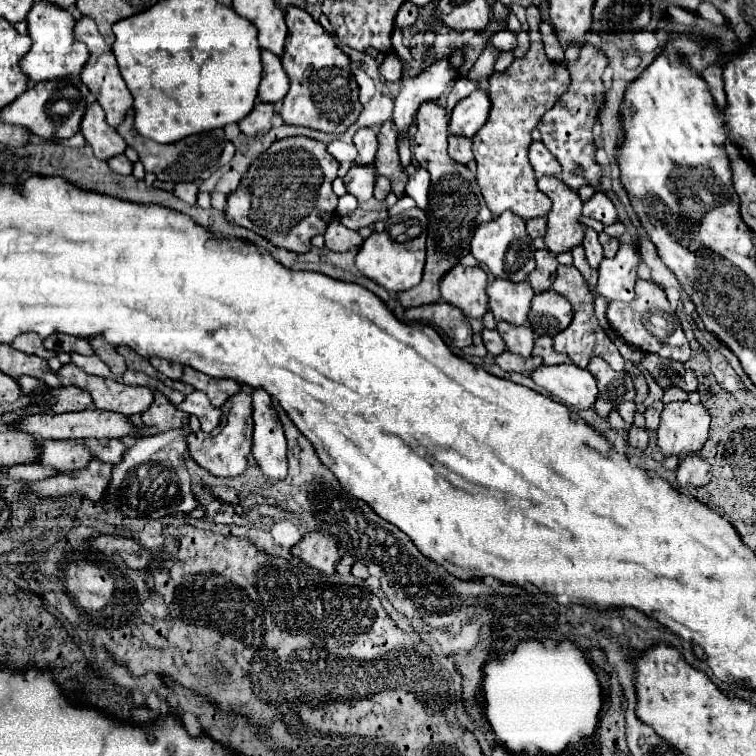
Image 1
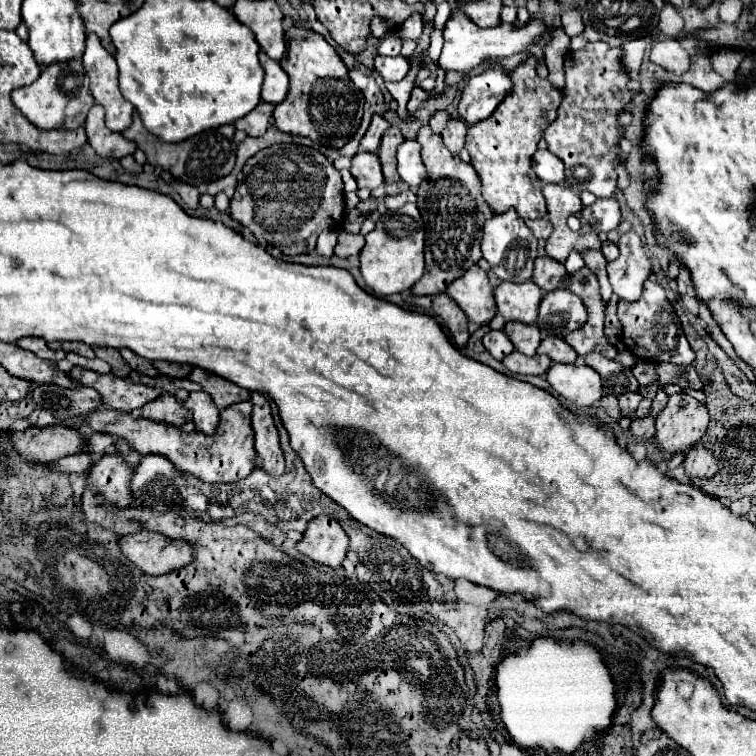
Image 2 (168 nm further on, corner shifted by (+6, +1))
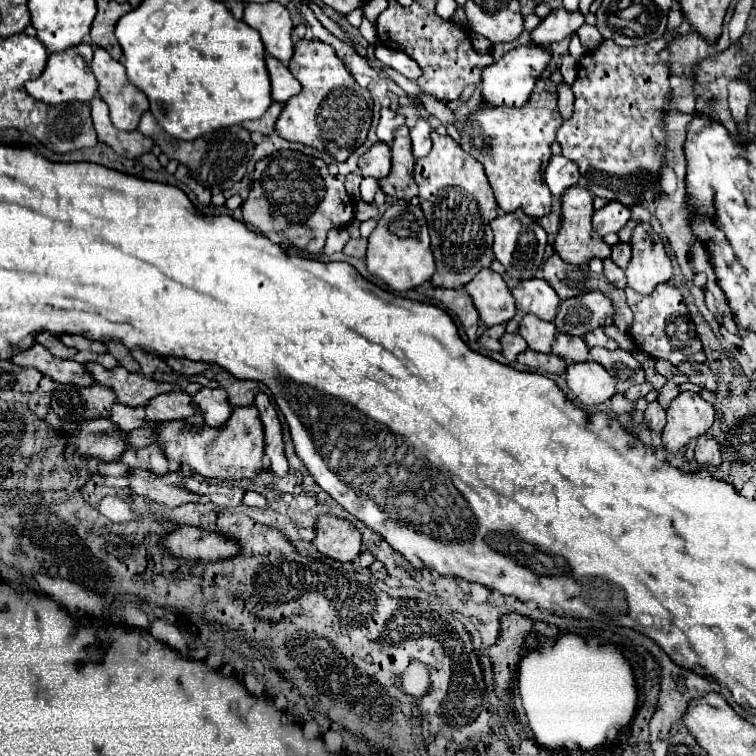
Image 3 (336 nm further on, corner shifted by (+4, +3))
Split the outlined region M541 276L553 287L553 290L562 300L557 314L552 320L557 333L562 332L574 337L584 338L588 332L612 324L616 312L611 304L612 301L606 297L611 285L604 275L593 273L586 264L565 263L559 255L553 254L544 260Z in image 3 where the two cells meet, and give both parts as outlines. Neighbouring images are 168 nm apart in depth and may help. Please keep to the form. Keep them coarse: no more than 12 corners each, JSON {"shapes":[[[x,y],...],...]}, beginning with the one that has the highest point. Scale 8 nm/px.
{"shapes":[[[544,260],[541,276],[561,300],[590,291],[607,295],[604,275],[586,264]],[[599,291],[562,299],[557,333],[584,338],[612,324],[612,301]]]}

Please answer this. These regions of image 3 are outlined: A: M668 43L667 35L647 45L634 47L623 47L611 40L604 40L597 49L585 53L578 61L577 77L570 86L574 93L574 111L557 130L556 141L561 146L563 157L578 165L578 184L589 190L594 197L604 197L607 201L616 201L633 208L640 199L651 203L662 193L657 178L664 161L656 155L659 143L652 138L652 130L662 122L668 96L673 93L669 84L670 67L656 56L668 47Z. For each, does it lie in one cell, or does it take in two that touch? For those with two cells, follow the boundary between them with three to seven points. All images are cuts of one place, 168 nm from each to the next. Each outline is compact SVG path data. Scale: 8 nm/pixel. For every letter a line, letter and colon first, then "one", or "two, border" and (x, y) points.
A: one

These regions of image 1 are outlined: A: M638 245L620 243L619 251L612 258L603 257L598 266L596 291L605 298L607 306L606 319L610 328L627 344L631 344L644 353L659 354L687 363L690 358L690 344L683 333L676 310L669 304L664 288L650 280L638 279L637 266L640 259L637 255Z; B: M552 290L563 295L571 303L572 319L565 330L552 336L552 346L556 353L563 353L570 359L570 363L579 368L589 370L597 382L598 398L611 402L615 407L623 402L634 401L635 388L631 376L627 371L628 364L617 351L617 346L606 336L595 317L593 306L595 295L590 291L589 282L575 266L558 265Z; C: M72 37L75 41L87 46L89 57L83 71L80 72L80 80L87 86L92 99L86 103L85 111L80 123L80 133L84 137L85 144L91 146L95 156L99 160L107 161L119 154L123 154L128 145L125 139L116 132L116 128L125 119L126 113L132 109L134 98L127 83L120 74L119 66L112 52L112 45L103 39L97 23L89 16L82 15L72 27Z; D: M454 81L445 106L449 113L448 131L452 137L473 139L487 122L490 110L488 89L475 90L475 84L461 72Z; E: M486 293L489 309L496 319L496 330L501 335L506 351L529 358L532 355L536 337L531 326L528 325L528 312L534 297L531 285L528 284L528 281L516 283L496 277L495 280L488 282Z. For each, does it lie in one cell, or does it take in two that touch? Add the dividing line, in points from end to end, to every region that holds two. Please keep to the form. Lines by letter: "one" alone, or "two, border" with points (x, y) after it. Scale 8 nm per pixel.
A: two, border (637, 278), (633, 287), (634, 295), (629, 301), (616, 300), (609, 303)
B: two, border (586, 368), (588, 362), (594, 356), (597, 356), (602, 358), (617, 372), (626, 370)
C: two, border (91, 99), (97, 102), (103, 110), (106, 121), (115, 129)
D: two, border (474, 89), (461, 100), (449, 114)
E: two, border (496, 321), (504, 320), (513, 324), (527, 323)

